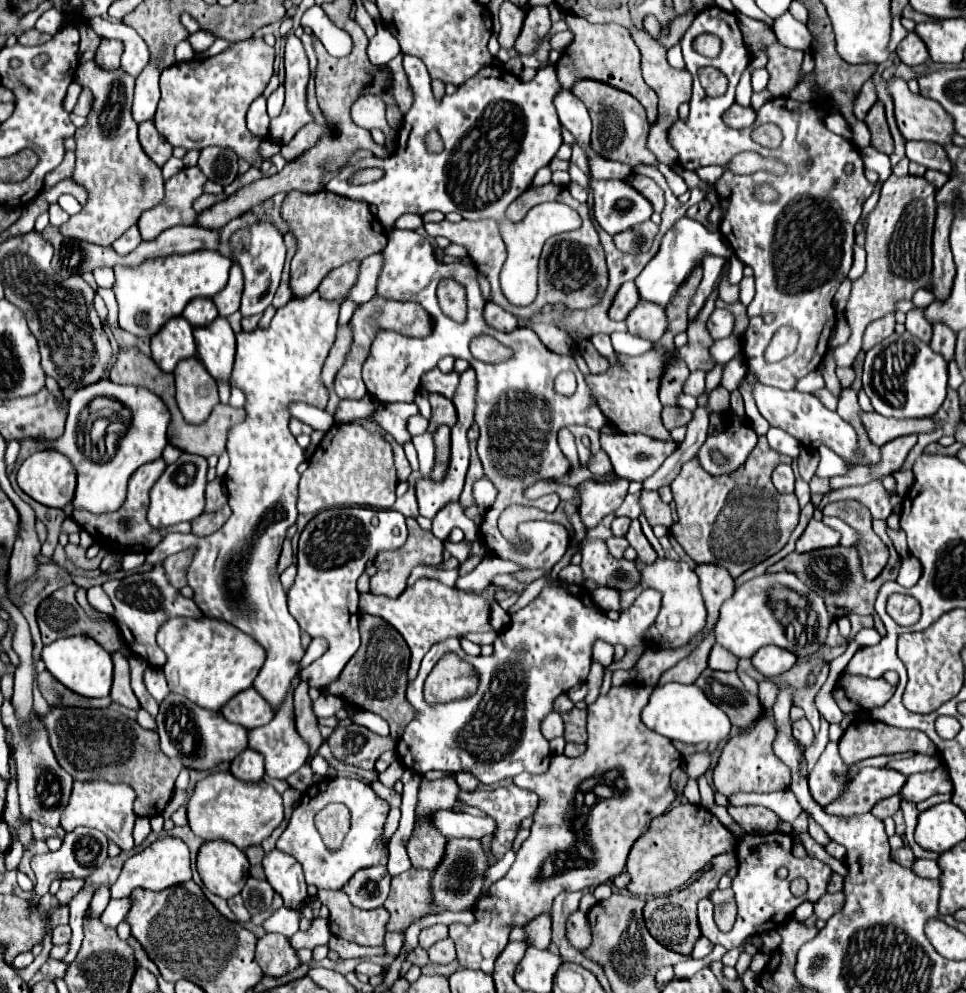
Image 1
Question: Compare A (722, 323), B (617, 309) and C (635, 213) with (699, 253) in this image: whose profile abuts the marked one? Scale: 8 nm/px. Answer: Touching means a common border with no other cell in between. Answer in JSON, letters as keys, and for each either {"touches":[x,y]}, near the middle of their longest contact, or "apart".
{"A":"apart","B":{"touches":[637,289]},"C":"apart"}

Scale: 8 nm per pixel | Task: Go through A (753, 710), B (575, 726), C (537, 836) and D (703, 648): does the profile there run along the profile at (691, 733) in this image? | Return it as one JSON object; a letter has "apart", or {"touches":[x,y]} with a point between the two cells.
{"A":{"touches":[714,703]},"B":"apart","C":{"touches":[646,725]},"D":{"touches":[677,682]}}

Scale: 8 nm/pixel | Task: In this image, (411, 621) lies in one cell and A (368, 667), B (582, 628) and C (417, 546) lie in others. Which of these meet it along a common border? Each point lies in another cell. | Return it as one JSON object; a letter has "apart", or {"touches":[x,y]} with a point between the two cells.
{"A":{"touches":[399,633]},"B":{"touches":[428,651]},"C":{"touches":[386,595]}}

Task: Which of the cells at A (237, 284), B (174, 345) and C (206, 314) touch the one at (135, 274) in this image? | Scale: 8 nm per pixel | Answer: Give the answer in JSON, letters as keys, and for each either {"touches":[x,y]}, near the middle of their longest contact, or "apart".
{"A":{"touches":[226,283]},"B":{"touches":[165,323]},"C":{"touches":[192,299]}}

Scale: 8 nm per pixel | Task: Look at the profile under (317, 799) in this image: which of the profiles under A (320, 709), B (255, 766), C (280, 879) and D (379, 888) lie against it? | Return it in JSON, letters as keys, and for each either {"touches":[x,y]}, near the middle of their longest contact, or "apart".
{"A":"apart","B":"apart","C":{"touches":[297,861]},"D":{"touches":[361,869]}}

